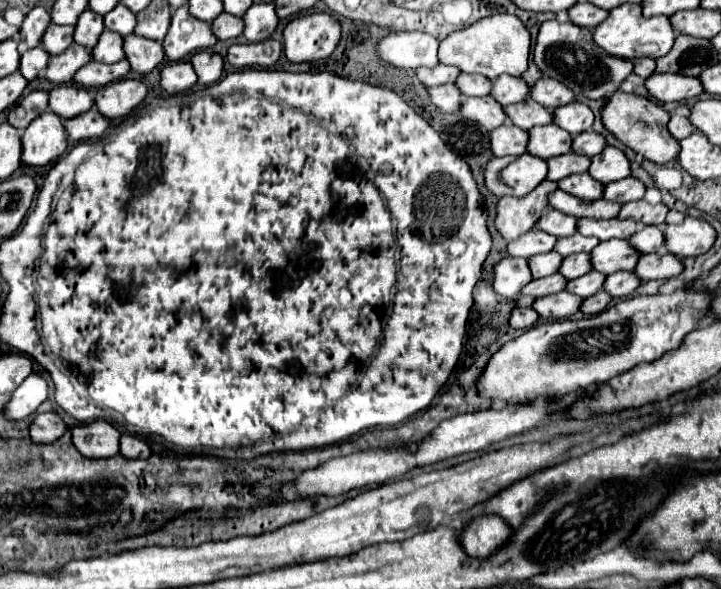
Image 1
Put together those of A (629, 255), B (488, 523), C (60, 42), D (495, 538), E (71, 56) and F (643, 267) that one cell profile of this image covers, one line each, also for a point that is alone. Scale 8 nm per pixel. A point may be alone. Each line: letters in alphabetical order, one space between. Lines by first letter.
A
B D
C
E
F

